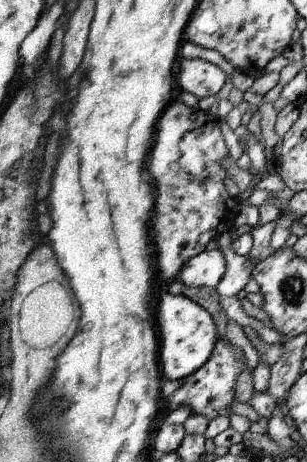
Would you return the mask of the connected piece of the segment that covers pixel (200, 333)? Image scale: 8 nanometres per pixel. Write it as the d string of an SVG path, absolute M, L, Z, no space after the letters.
M163 293L157 301L157 321L161 339L161 373L165 379L181 381L193 375L193 371L201 369L209 361L213 353L211 349L217 341L217 331L209 313L193 299L185 295Z

